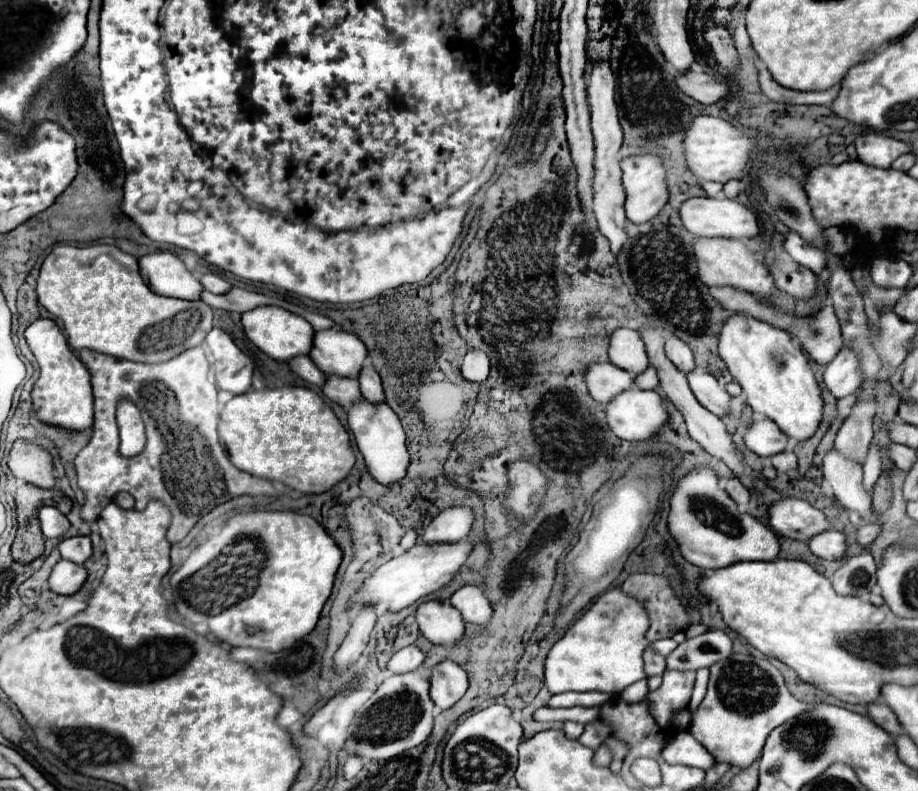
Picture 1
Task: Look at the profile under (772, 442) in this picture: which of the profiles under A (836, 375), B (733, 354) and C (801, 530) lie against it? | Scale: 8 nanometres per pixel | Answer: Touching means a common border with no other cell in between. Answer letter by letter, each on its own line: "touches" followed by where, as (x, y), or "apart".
A: apart
B: touches (778, 427)
C: apart

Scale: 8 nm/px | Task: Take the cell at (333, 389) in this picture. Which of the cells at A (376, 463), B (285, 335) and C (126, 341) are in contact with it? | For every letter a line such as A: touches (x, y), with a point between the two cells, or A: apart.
A: touches (354, 402)
B: apart
C: apart

